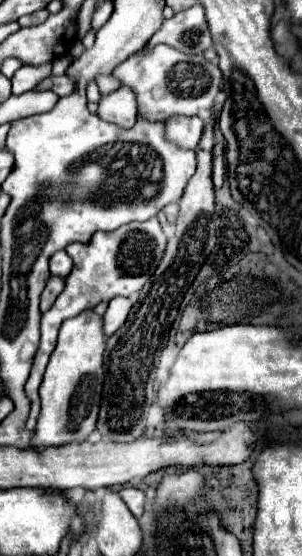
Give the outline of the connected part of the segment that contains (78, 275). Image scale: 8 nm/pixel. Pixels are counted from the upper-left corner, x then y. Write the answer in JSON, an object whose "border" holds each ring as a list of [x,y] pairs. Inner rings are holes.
{"border":[[[150,218],[146,222],[130,222],[112,232],[96,232],[90,238],[90,242],[86,242],[86,244],[74,242],[74,244],[66,246],[68,256],[74,260],[74,268],[72,268],[70,276],[66,278],[68,284],[62,290],[62,294],[56,298],[52,308],[42,314],[42,322],[40,322],[42,338],[40,338],[40,346],[38,346],[34,362],[32,362],[28,382],[24,386],[24,392],[30,400],[30,414],[26,420],[28,430],[34,430],[34,426],[36,426],[36,418],[40,412],[38,386],[42,382],[48,358],[54,350],[60,324],[66,318],[74,318],[74,316],[82,314],[84,310],[94,308],[100,302],[110,302],[114,296],[130,296],[134,292],[140,292],[142,286],[148,282],[148,278],[154,274],[154,268],[158,266],[158,262],[162,260],[164,248],[166,248],[166,236],[160,228],[158,218]]]}

